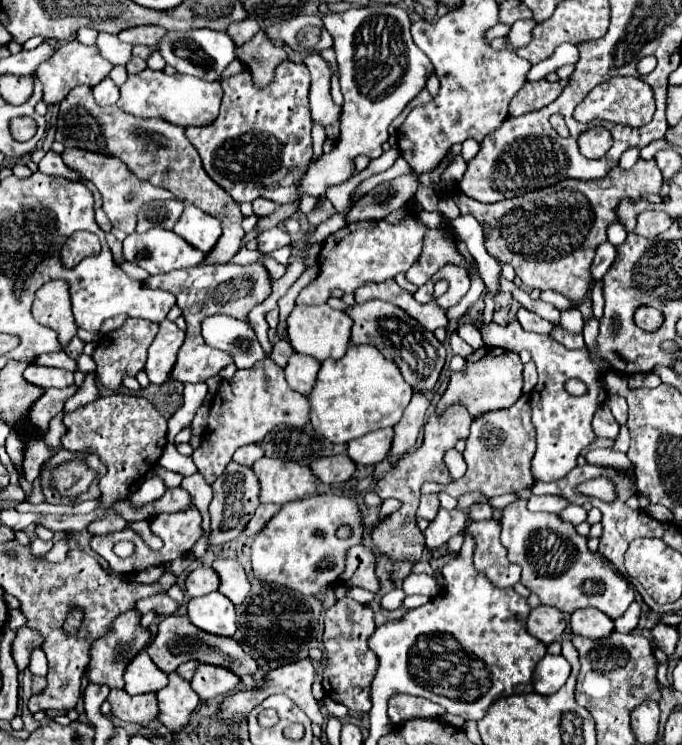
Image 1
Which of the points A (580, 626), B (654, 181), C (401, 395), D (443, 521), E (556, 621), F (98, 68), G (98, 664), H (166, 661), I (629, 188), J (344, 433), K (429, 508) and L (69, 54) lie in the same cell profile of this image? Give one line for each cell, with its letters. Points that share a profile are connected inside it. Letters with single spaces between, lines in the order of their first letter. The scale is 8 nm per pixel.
A
B I
C J
D
E
F L
G
H
K

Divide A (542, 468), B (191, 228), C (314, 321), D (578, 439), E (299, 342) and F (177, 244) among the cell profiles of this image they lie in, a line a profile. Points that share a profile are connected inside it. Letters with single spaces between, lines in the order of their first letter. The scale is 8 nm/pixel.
A D
B
C E
F

